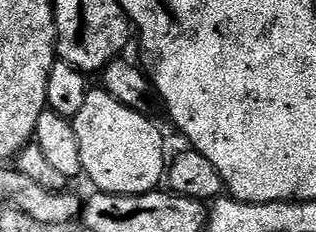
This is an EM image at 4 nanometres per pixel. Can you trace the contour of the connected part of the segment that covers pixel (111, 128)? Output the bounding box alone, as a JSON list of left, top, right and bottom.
[71,89,167,195]

